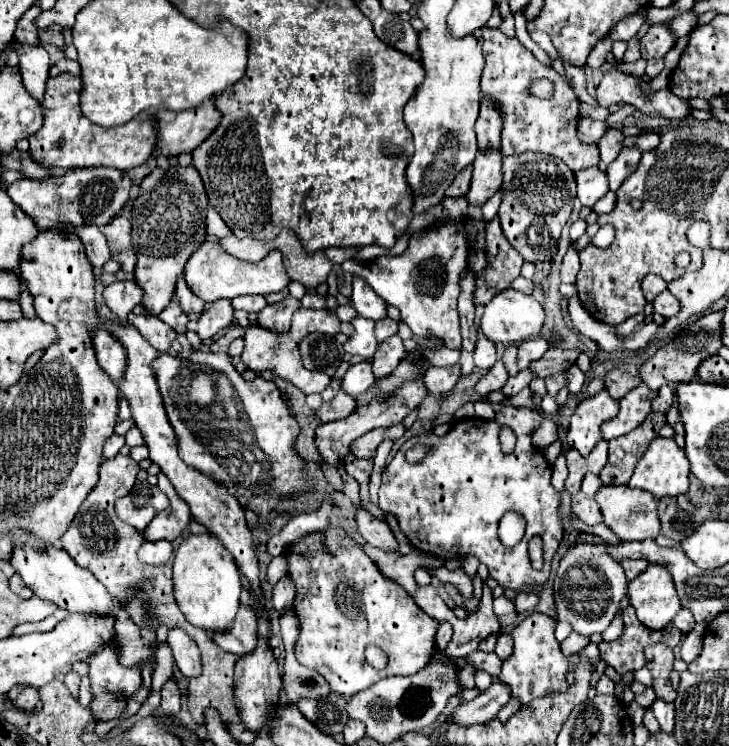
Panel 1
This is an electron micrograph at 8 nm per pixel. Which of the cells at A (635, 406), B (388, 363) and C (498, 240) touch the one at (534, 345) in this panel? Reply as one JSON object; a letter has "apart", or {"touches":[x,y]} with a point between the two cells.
{"A":"apart","B":"apart","C":"apart"}

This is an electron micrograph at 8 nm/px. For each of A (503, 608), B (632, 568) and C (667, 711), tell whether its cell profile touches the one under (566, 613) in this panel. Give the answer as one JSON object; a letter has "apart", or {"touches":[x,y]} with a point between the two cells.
{"A":"apart","B":{"touches":[624,571]},"C":"apart"}

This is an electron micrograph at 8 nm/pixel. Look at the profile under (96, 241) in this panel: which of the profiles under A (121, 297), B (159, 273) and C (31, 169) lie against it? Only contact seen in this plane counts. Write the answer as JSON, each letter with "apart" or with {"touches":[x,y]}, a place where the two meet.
{"A":"apart","B":"apart","C":"apart"}

